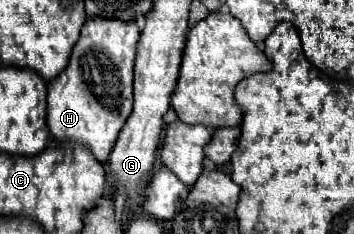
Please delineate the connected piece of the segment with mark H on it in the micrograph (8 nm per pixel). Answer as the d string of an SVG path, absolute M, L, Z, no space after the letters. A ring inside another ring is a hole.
M88 19L84 23L68 67L48 83L48 129L56 141L84 143L100 163L108 161L116 137L132 113L132 71L138 39L140 31L136 23L124 23L120 19Z

